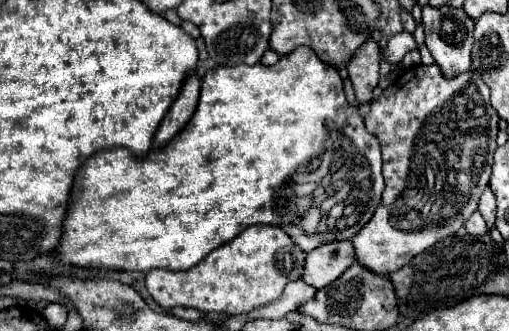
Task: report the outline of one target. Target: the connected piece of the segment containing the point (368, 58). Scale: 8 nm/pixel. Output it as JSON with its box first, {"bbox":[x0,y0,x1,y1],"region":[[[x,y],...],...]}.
{"bbox":[347,38,381,106],"region":[[[371,38],[371,42],[363,44],[359,48],[359,54],[355,54],[355,58],[347,64],[349,80],[355,88],[355,98],[359,106],[369,104],[373,98],[373,90],[379,82],[379,60],[381,60],[379,46]]]}

